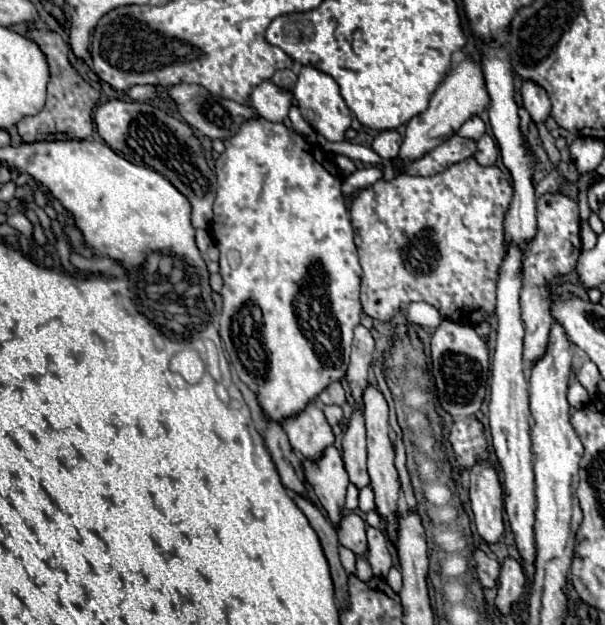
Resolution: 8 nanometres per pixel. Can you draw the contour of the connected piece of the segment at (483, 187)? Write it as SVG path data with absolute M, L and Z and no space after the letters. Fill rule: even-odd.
M473 157L455 163L447 171L431 177L401 173L393 181L379 180L370 188L359 191L351 207L351 223L355 227L355 245L363 269L363 311L381 323L389 323L405 305L413 301L425 301L433 305L443 319L451 319L455 323L475 325L475 311L481 311L483 321L489 319L495 313L497 269L505 253L503 215L511 197L513 187L509 175L505 175L495 165L483 167Z

